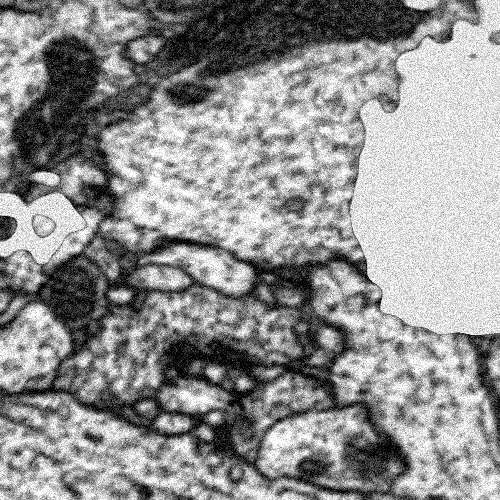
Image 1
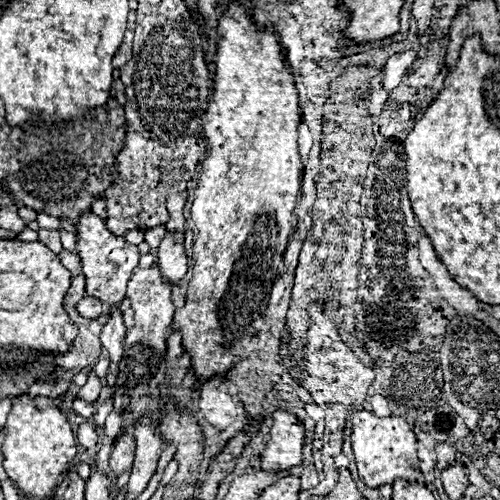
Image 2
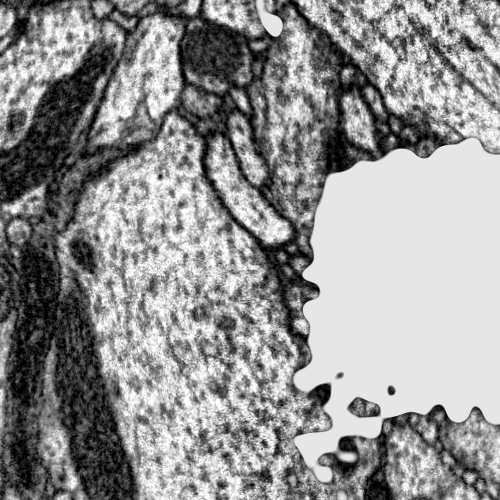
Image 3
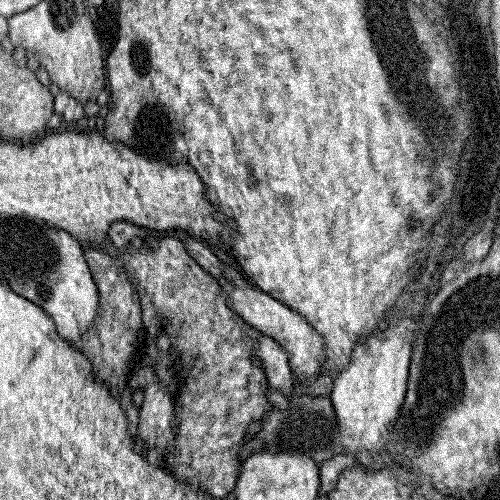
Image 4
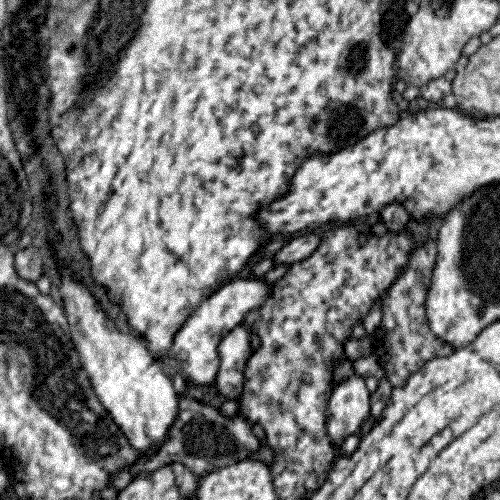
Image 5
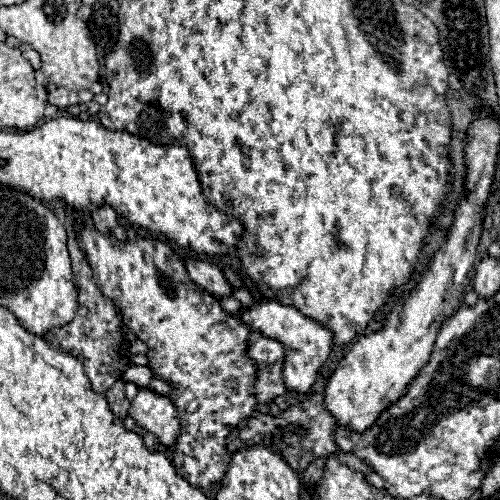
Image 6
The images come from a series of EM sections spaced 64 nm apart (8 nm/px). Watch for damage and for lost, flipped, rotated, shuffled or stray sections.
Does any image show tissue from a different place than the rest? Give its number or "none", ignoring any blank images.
2

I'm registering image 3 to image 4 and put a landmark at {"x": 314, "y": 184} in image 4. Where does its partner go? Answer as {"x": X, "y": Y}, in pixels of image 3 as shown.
{"x": 172, "y": 324}

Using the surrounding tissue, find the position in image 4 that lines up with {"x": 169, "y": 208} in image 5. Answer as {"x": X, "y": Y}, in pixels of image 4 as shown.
{"x": 318, "y": 228}

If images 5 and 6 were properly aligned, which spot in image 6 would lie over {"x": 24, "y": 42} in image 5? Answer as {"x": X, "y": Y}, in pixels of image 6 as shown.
{"x": 465, "y": 37}

